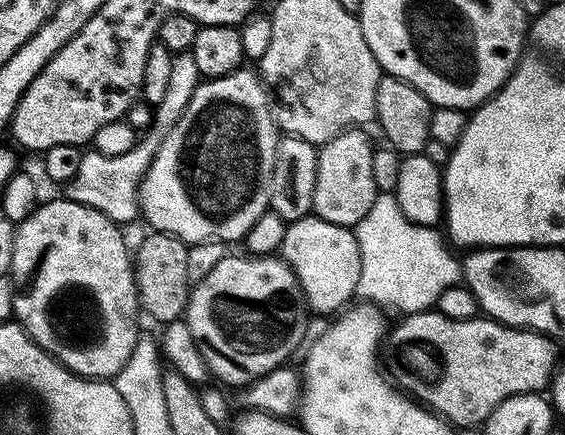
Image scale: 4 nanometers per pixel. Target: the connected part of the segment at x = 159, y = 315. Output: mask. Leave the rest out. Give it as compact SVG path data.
M164 233L149 234L139 251L136 251L136 284L140 297L141 310L146 312L160 325L179 320L190 300L192 284L188 277L188 257L191 248L177 237Z

